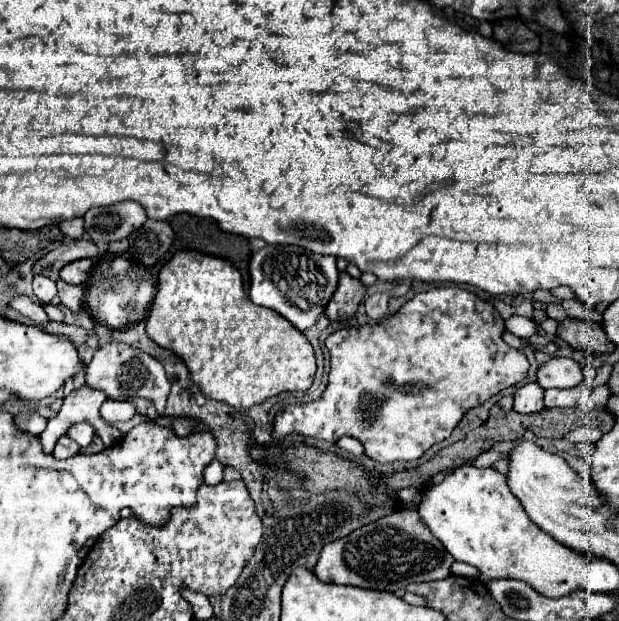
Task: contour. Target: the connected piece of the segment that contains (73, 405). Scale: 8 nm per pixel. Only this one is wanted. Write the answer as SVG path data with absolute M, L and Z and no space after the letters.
M81 386L79 392L69 394L63 400L61 412L55 418L51 418L47 422L47 428L41 432L43 450L51 454L57 438L67 434L69 426L77 422L89 422L105 446L111 446L115 440L119 440L123 434L117 428L113 428L109 422L105 422L99 414L99 408L103 402L105 402L105 394L91 390L87 386Z

